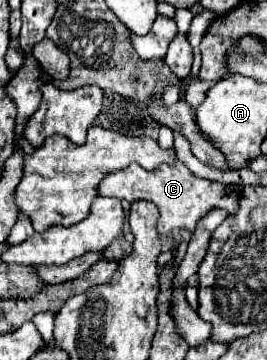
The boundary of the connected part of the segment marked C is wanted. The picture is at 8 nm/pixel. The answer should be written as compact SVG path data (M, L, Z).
M176 162L174 166L164 164L156 170L144 170L140 164L132 164L126 170L108 174L100 182L100 196L112 196L112 198L126 198L128 202L134 200L150 200L158 206L160 218L158 218L158 232L162 236L172 234L172 230L188 230L194 232L196 224L202 216L208 214L208 210L222 208L230 214L236 214L238 202L240 202L240 190L230 190L228 184L210 182L206 178L194 176L182 162Z

